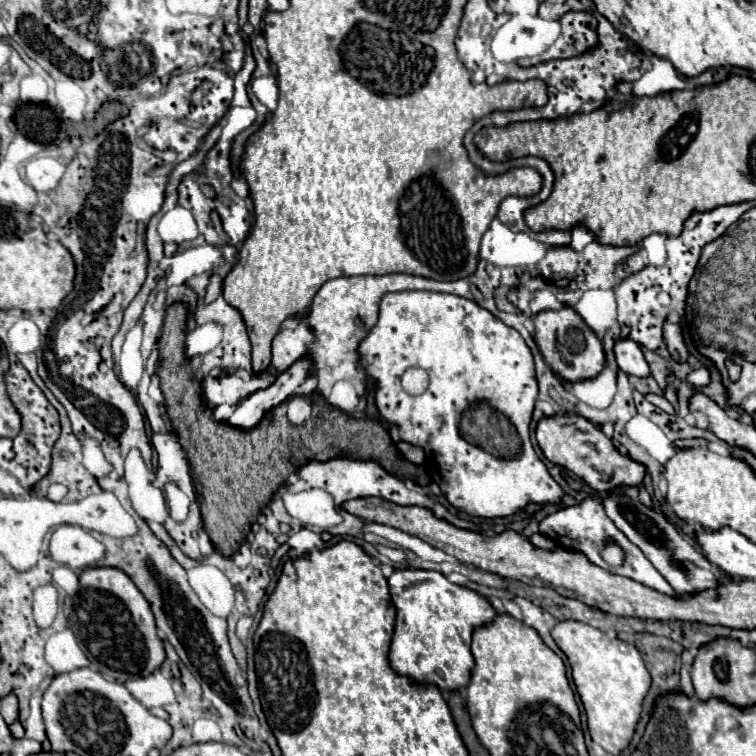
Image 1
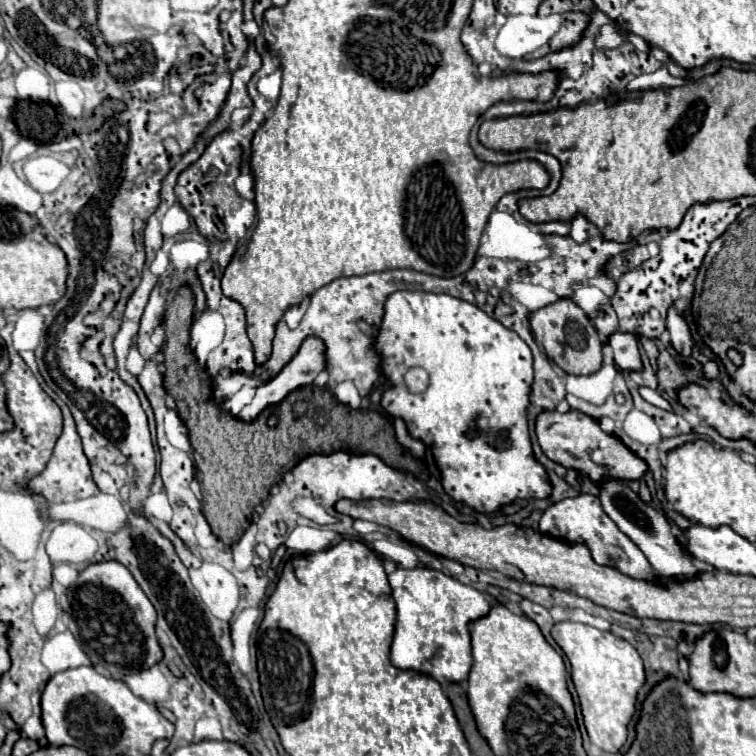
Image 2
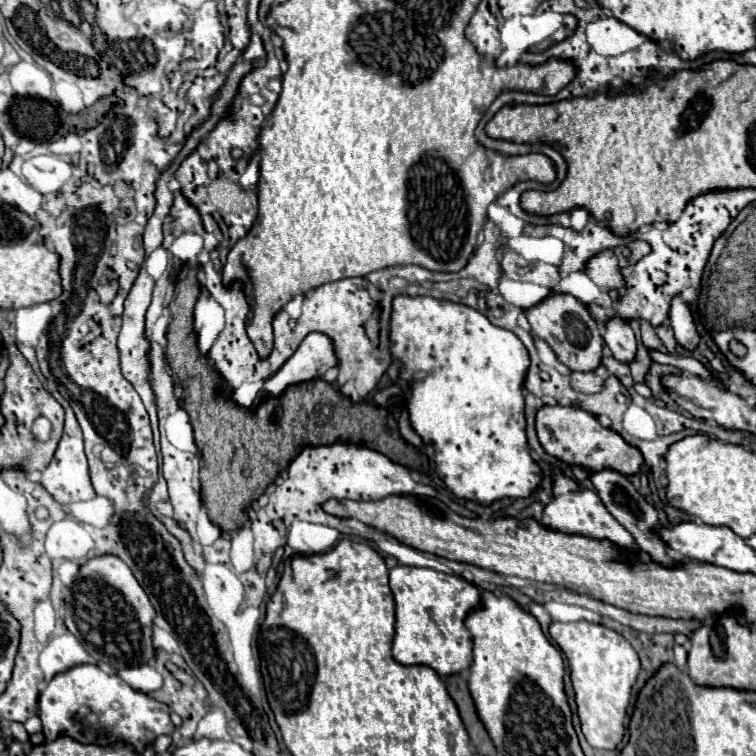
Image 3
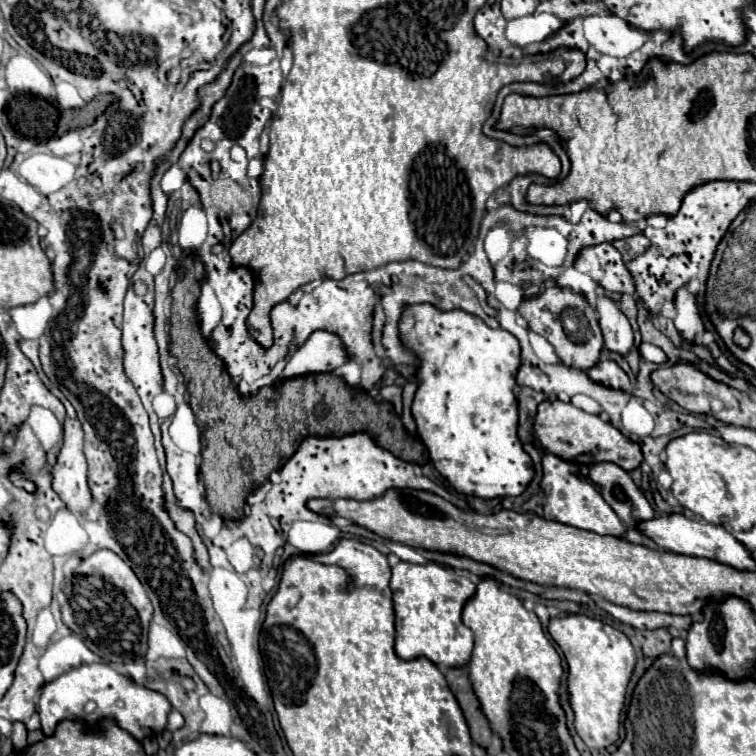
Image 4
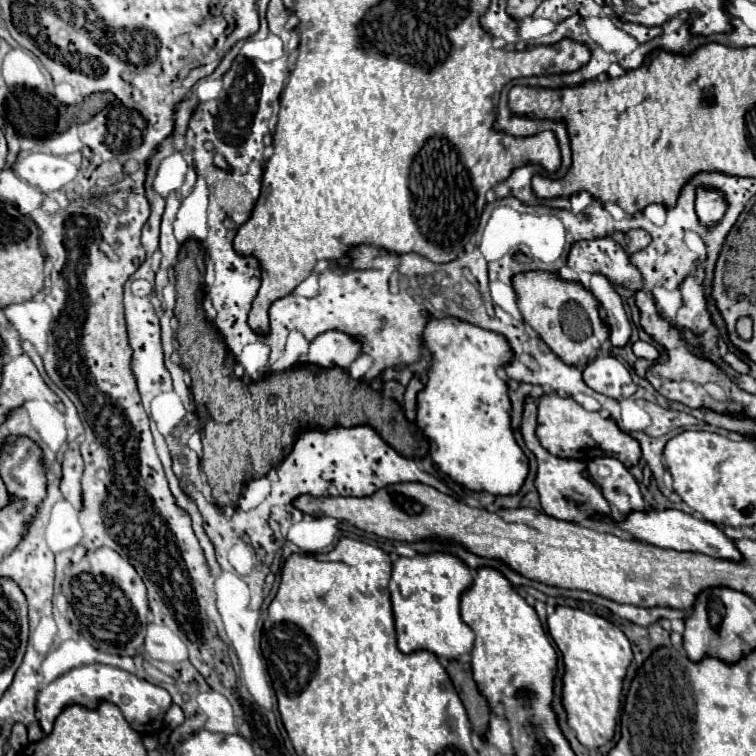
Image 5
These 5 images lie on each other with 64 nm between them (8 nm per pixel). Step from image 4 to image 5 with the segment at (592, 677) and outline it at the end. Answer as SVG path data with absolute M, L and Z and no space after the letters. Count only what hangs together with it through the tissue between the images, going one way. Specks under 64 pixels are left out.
M556 606L548 616L548 632L562 652L562 706L568 712L568 726L578 734L582 745L598 749L614 736L616 730L622 682L626 668L632 662L630 642L612 622L580 608L566 606Z

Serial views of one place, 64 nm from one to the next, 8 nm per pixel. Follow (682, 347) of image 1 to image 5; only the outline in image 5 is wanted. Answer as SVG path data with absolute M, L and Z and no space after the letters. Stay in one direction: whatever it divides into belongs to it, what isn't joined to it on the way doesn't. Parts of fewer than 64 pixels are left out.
M688 276L688 280L682 282L682 294L684 304L678 310L676 322L694 334L704 334L712 326L712 316L708 312L708 300L702 282L698 282L696 276Z

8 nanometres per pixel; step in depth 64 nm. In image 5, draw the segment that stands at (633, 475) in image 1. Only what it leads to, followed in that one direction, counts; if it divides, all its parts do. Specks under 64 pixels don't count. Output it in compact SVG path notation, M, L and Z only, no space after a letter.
M544 394L538 400L536 436L544 450L558 458L574 458L588 462L598 456L614 456L624 466L634 466L640 460L640 444L630 434L622 432L612 418L602 418L598 412L584 410L576 400L558 394Z

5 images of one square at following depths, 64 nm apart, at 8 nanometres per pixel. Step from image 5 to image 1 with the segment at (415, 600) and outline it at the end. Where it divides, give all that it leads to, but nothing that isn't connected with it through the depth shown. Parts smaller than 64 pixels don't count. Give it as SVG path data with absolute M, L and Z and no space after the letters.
M394 570L388 578L388 586L396 608L390 666L402 676L436 684L440 690L458 690L466 686L474 668L470 636L476 626L496 616L490 602L470 588L452 584L444 574L434 570Z

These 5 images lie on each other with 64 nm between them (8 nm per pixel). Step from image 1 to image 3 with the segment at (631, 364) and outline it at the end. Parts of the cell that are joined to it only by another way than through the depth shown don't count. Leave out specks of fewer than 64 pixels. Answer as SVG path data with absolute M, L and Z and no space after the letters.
M612 316L604 324L604 342L612 350L614 358L620 362L632 362L636 354L636 338L626 320L620 320L620 316Z

